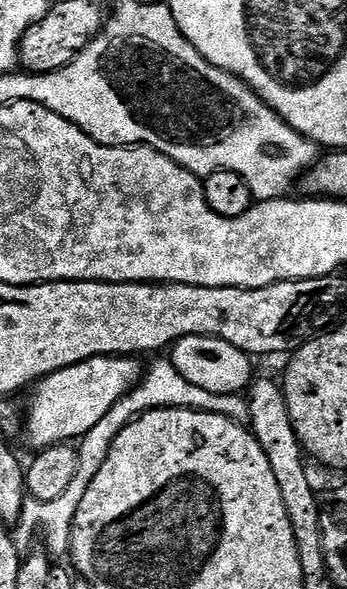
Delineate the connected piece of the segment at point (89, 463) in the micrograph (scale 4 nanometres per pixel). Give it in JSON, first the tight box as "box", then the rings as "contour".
{"box":[20,356,248,559],"contour":[[[156,356],[152,363],[147,363],[143,371],[140,382],[90,432],[86,432],[84,437],[79,439],[78,449],[80,459],[78,460],[78,473],[74,476],[74,481],[66,487],[66,492],[58,496],[58,500],[43,502],[34,497],[29,497],[24,503],[24,511],[20,517],[20,526],[23,529],[37,530],[44,537],[43,549],[47,551],[53,559],[60,558],[69,553],[72,549],[72,529],[74,528],[74,516],[78,512],[78,504],[82,504],[82,496],[86,496],[86,488],[90,488],[90,480],[98,476],[98,468],[106,464],[106,456],[110,456],[110,448],[114,440],[118,440],[118,432],[122,428],[129,426],[135,418],[150,412],[151,410],[205,410],[211,414],[221,414],[227,418],[244,420],[248,418],[248,399],[240,394],[215,394],[206,392],[206,388],[198,388],[198,384],[190,384],[178,368],[174,368],[171,357]]]}

